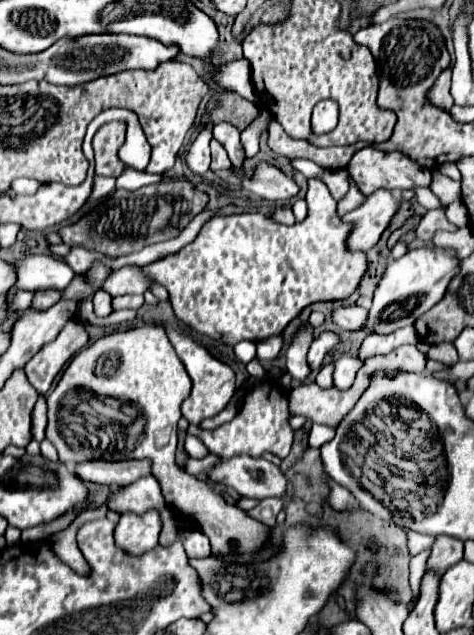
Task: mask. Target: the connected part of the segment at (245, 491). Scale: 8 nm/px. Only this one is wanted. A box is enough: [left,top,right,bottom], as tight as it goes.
[207,455,287,497]

